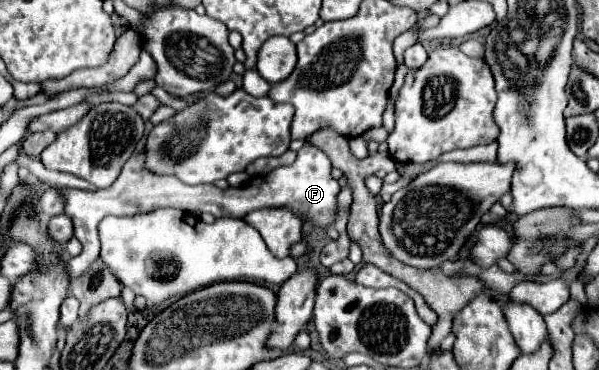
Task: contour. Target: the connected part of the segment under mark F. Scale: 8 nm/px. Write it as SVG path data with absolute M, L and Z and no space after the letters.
M304 143L304 147L298 151L298 159L288 167L278 167L270 171L266 177L254 177L250 183L244 183L242 187L228 187L218 189L216 185L184 185L178 181L178 177L170 175L158 175L150 173L146 169L146 151L140 151L138 155L132 155L120 177L114 181L114 185L106 189L96 191L80 191L80 189L60 189L60 193L66 197L66 209L64 213L74 223L74 237L82 243L82 253L68 261L70 279L80 277L92 261L100 253L100 239L98 239L98 223L108 215L136 215L136 213L148 213L160 207L176 207L186 213L212 213L214 217L244 217L250 211L266 209L266 207L286 207L292 209L300 219L310 221L312 227L332 227L336 223L338 215L338 193L340 183L332 179L331 161L318 147Z

